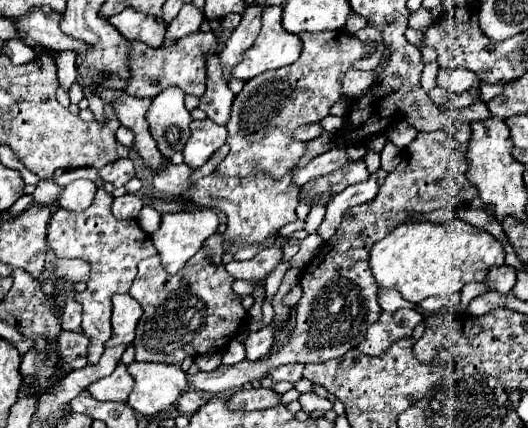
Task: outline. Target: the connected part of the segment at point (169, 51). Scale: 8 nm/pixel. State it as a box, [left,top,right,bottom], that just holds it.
[100,32,216,98]

